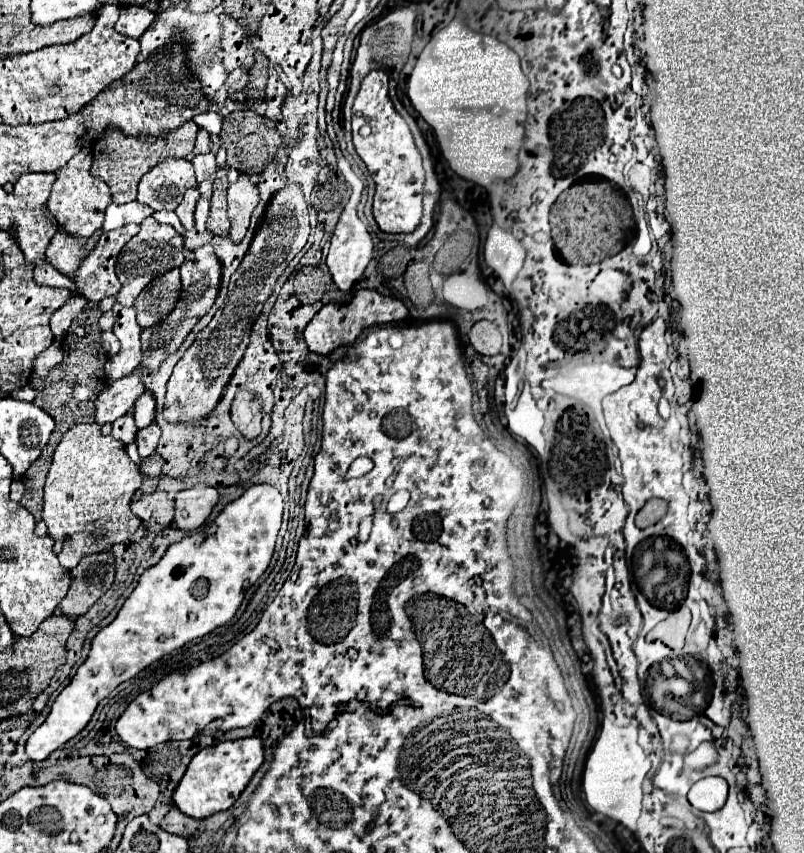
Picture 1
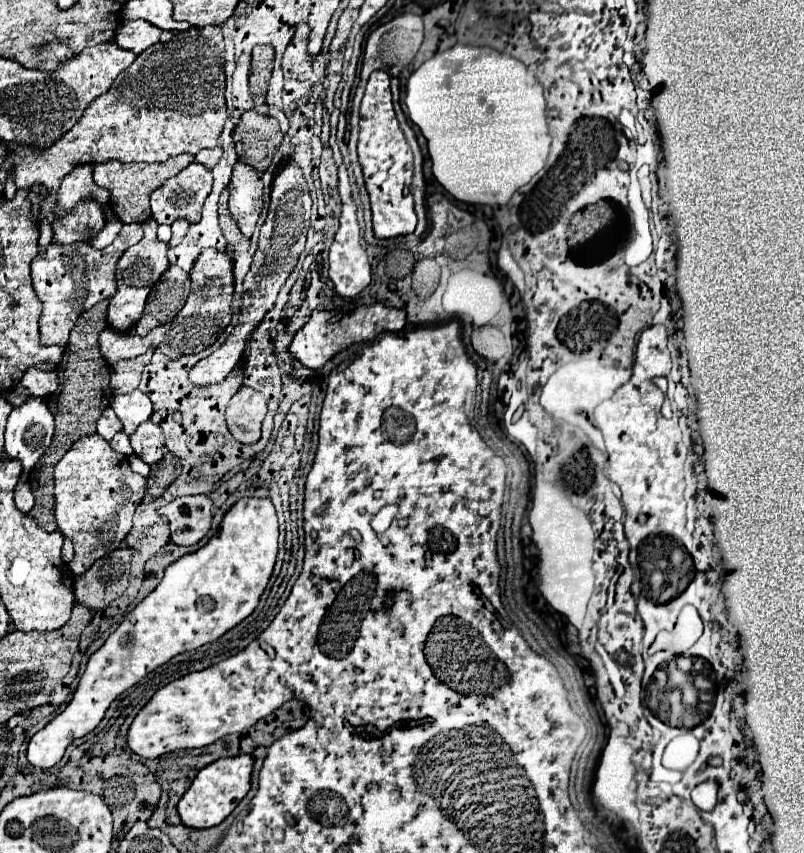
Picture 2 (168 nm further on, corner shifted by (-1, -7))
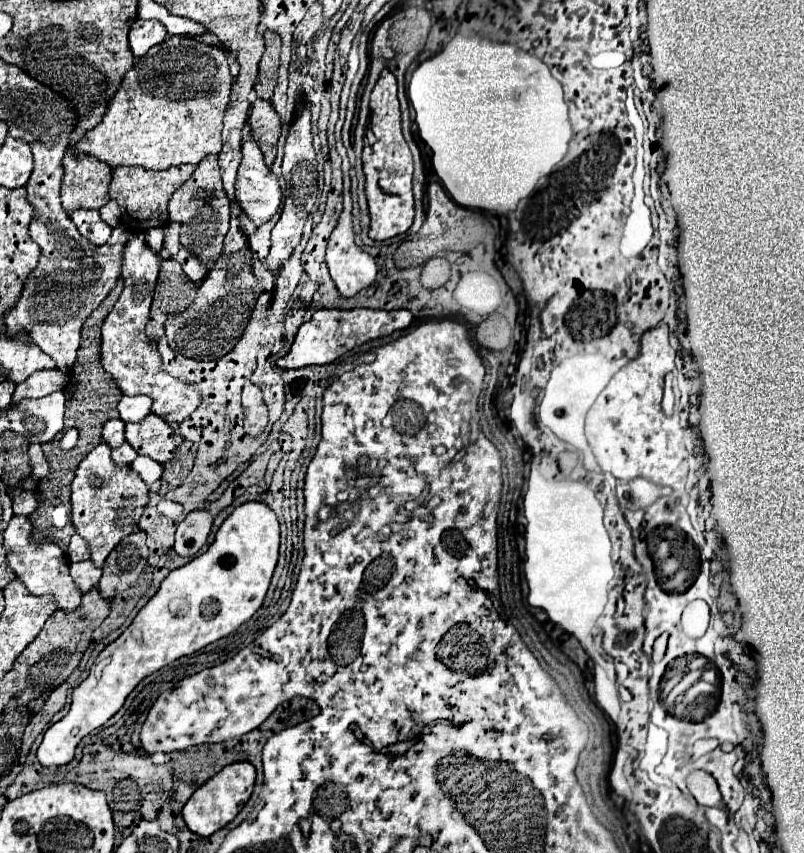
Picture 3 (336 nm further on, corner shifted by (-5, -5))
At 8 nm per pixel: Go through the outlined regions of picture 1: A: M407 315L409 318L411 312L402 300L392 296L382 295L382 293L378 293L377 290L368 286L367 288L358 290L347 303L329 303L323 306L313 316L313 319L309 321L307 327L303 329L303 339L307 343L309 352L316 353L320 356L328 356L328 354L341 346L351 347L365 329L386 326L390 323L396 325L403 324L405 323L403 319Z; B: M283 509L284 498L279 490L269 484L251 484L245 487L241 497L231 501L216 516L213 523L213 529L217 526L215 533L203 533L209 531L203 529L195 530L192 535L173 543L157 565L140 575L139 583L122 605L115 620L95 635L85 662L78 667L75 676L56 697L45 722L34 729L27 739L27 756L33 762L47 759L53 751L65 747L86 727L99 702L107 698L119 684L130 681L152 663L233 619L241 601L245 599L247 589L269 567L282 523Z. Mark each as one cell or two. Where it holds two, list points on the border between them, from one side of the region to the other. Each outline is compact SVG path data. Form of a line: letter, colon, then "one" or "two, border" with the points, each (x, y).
A: one
B: one

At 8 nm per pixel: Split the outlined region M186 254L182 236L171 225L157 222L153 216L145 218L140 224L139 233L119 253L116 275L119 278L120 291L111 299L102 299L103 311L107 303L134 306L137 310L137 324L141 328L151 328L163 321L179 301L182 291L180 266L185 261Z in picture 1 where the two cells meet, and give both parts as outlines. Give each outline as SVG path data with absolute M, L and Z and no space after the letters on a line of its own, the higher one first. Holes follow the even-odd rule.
M149 216L140 224L137 235L132 237L121 249L116 262L116 275L120 282L120 291L111 299L102 299L101 307L105 311L107 303L119 303L125 307L134 306L134 301L143 289L155 280L156 277L164 275L173 268L180 268L186 258L183 238L171 225L161 224Z
M173 268L156 277L134 301L137 324L141 328L151 328L163 321L178 303L181 291L180 268Z

